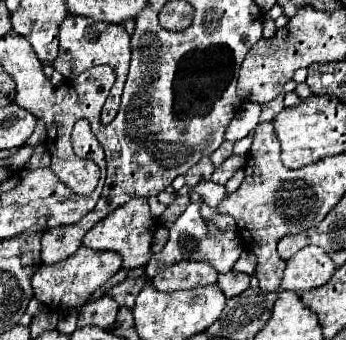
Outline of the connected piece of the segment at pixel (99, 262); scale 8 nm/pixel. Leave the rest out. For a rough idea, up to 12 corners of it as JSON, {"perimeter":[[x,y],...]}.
{"perimeter":[[80,248],[40,266],[34,296],[80,308],[118,270],[122,256]]}

